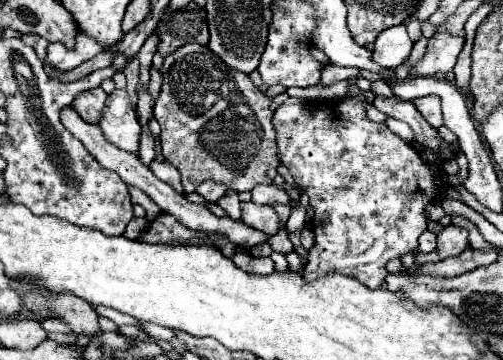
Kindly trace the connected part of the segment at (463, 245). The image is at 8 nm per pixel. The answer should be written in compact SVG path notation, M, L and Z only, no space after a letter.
M443 227L439 231L439 243L437 249L431 253L417 253L415 255L415 263L411 265L411 271L417 271L421 265L425 263L435 263L435 261L443 261L447 257L457 257L459 253L463 253L469 245L469 233L463 227Z

